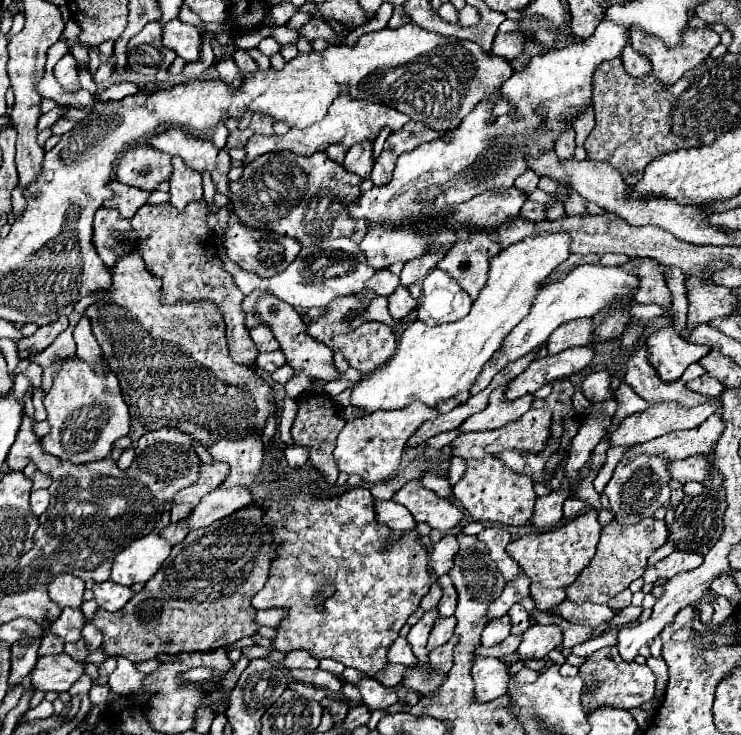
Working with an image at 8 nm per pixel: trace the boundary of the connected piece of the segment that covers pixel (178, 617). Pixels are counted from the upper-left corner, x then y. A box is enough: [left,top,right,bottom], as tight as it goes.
[92,505,276,663]

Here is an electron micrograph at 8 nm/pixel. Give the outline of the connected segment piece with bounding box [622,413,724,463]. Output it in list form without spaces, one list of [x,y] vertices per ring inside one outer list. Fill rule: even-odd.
[[[720,413],[710,415],[700,427],[690,429],[690,431],[672,431],[668,435],[656,437],[648,443],[642,445],[634,445],[630,447],[622,461],[632,461],[636,455],[660,455],[668,461],[676,461],[676,459],[686,459],[690,455],[702,455],[702,453],[710,453],[712,447],[716,445],[716,441],[720,439],[724,431],[724,421]]]

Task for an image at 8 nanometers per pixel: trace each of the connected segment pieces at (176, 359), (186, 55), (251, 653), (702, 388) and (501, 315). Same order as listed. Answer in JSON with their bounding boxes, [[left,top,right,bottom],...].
[[86,251,276,449],[162,19,200,61],[241,645,275,659],[686,375,724,397],[350,233,570,417]]

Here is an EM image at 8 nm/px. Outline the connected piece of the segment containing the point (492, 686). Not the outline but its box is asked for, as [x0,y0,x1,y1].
[472,657,508,701]

